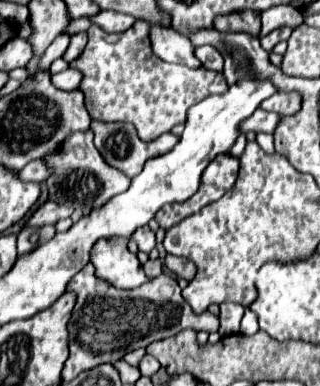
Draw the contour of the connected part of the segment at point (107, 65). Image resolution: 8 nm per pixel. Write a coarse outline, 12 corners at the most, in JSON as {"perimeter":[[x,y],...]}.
{"perimeter":[[148,25],[88,29],[70,67],[90,117],[142,141],[226,93],[224,75],[158,59]]}

